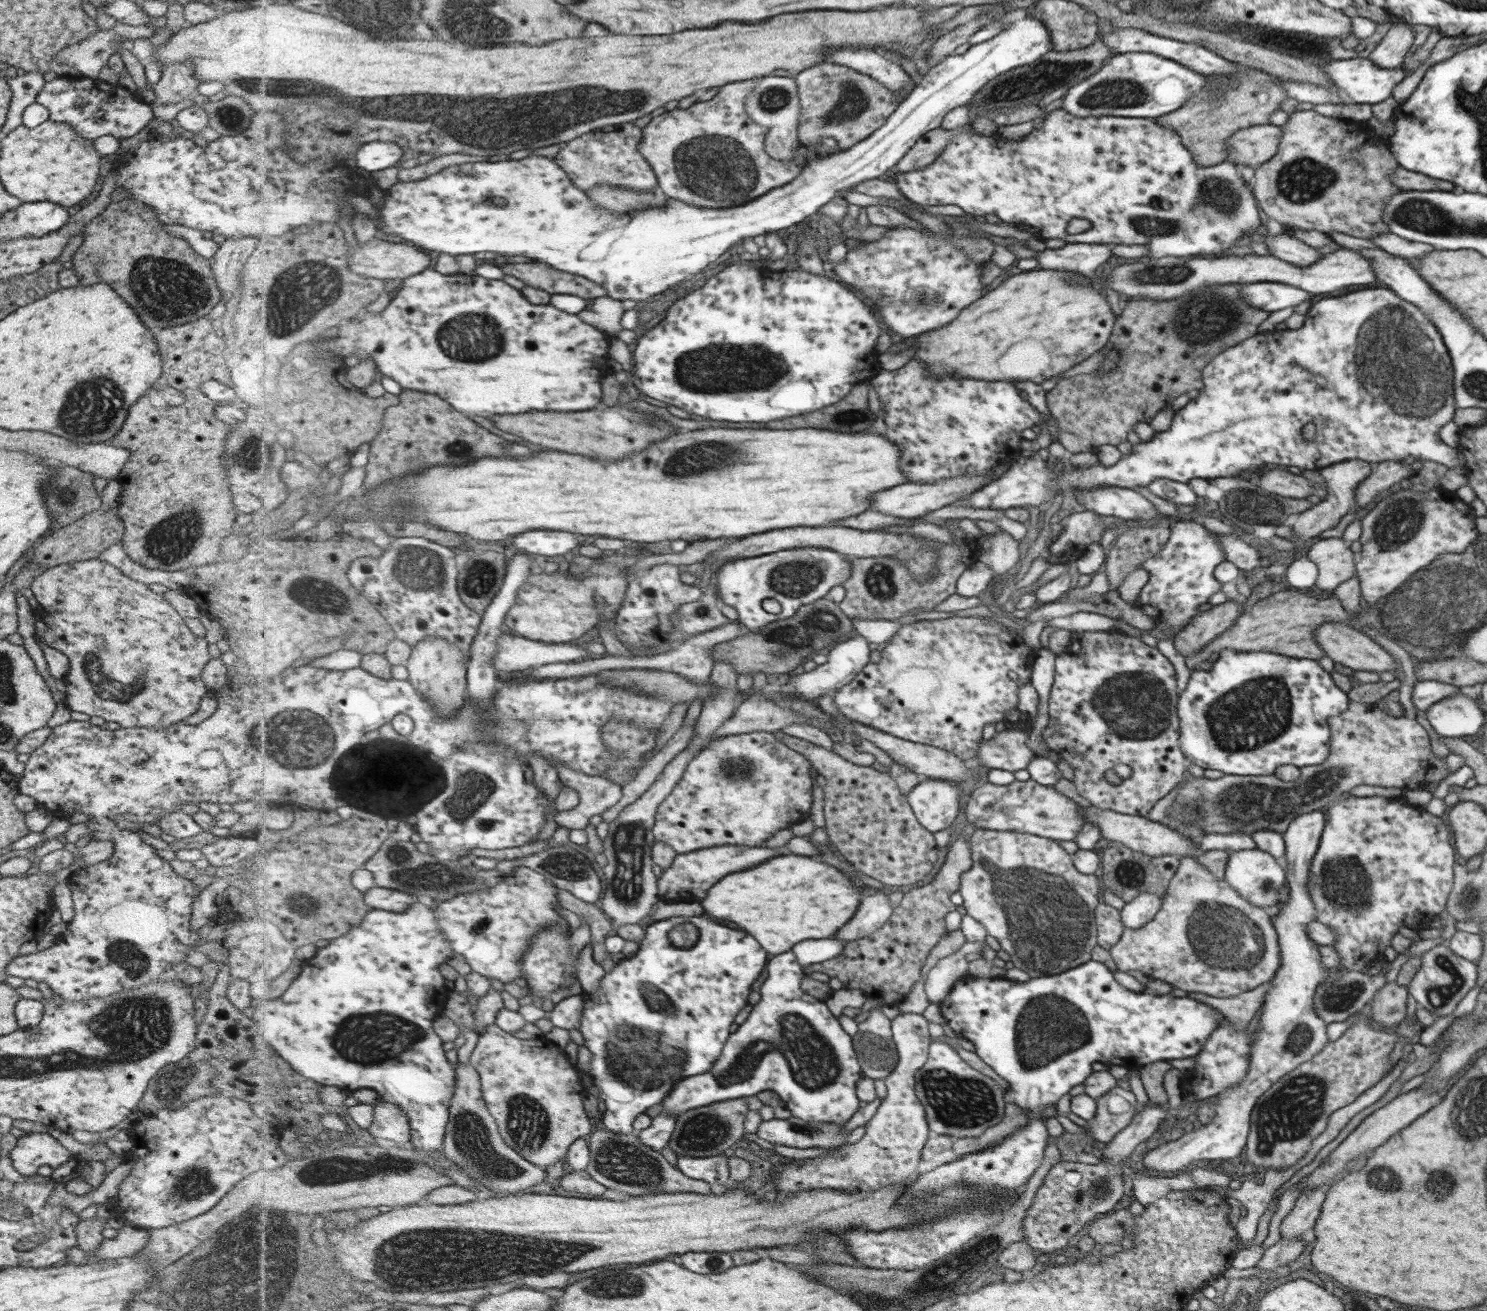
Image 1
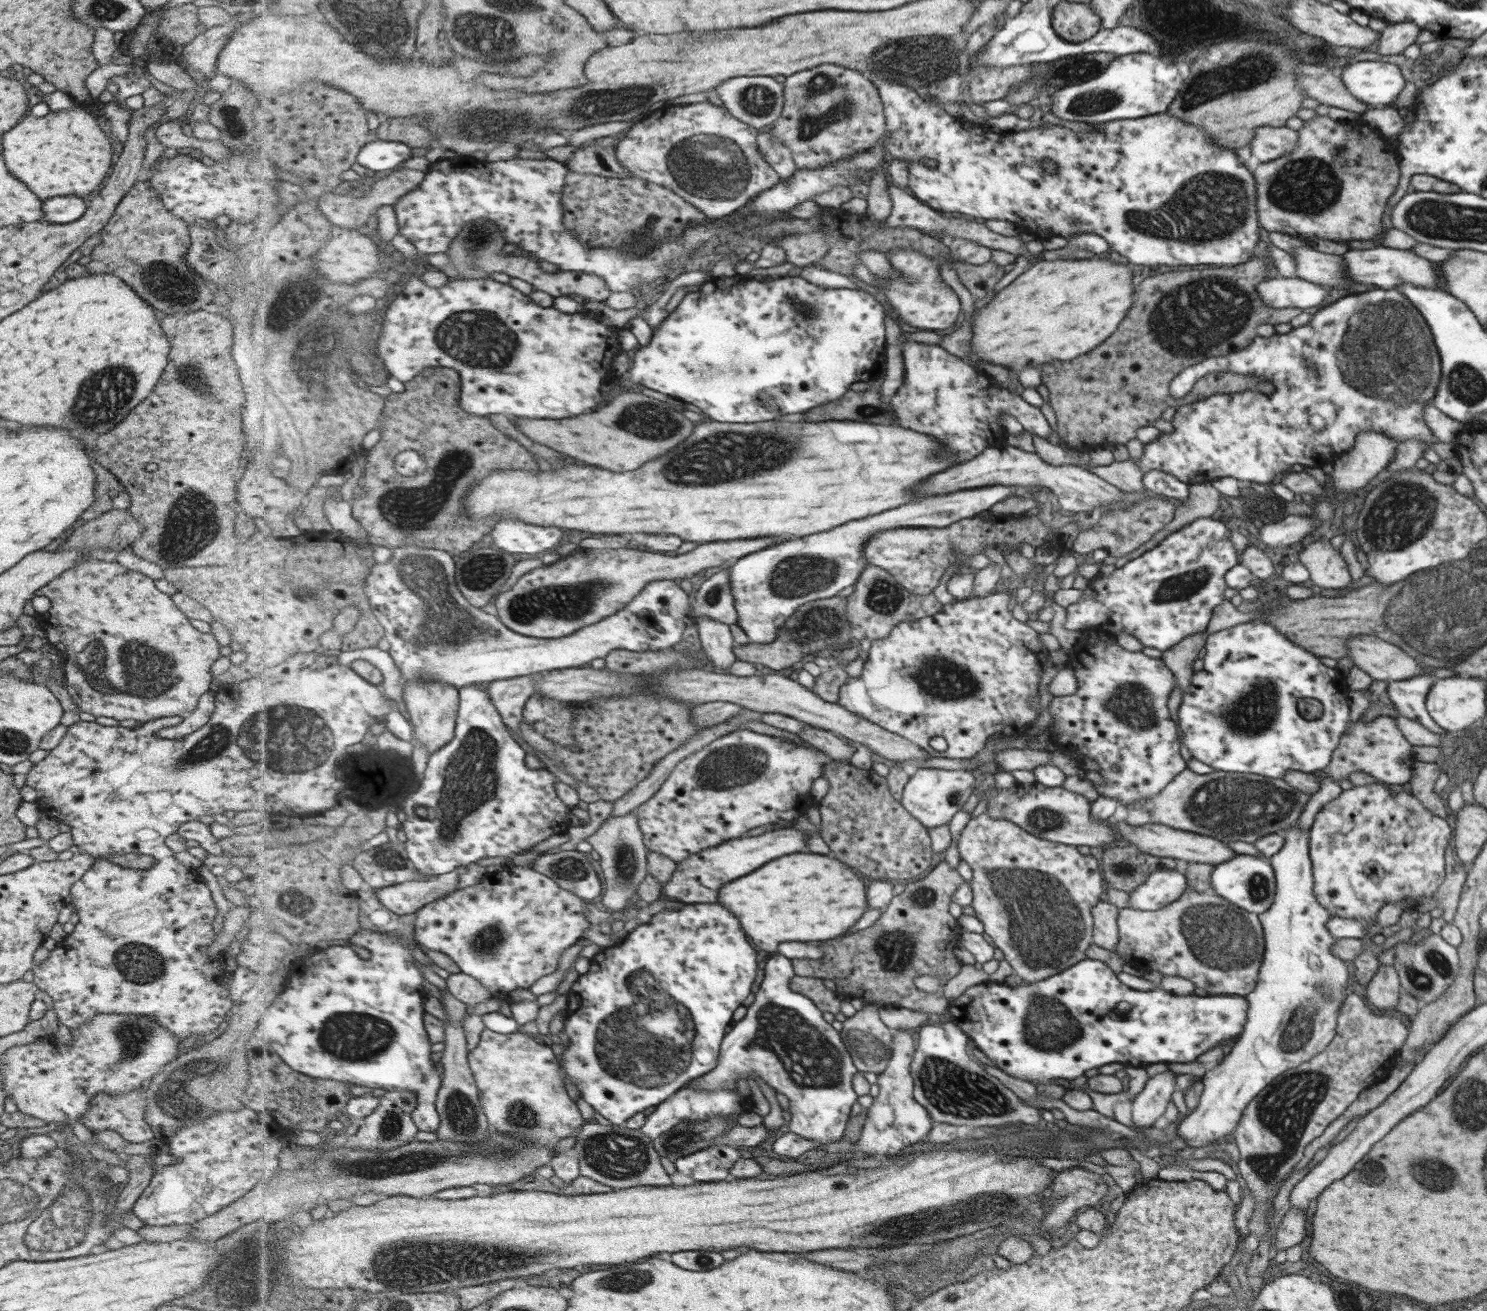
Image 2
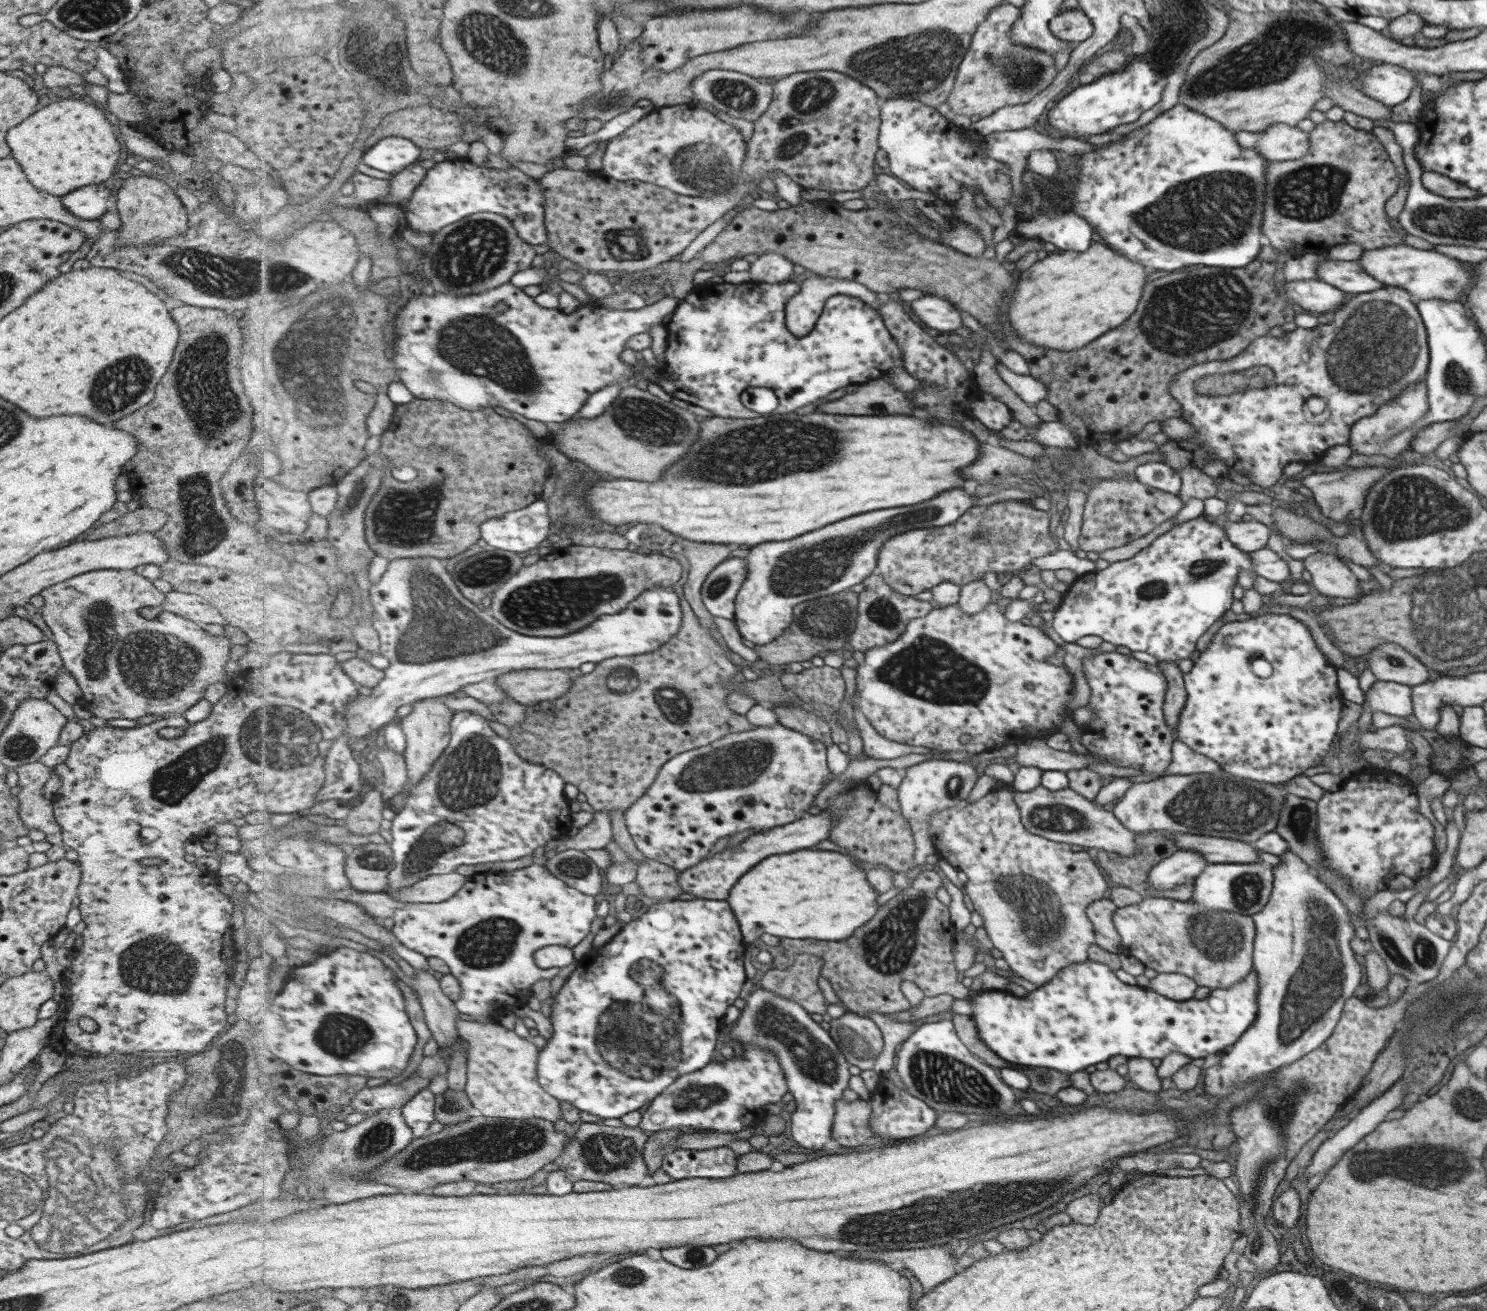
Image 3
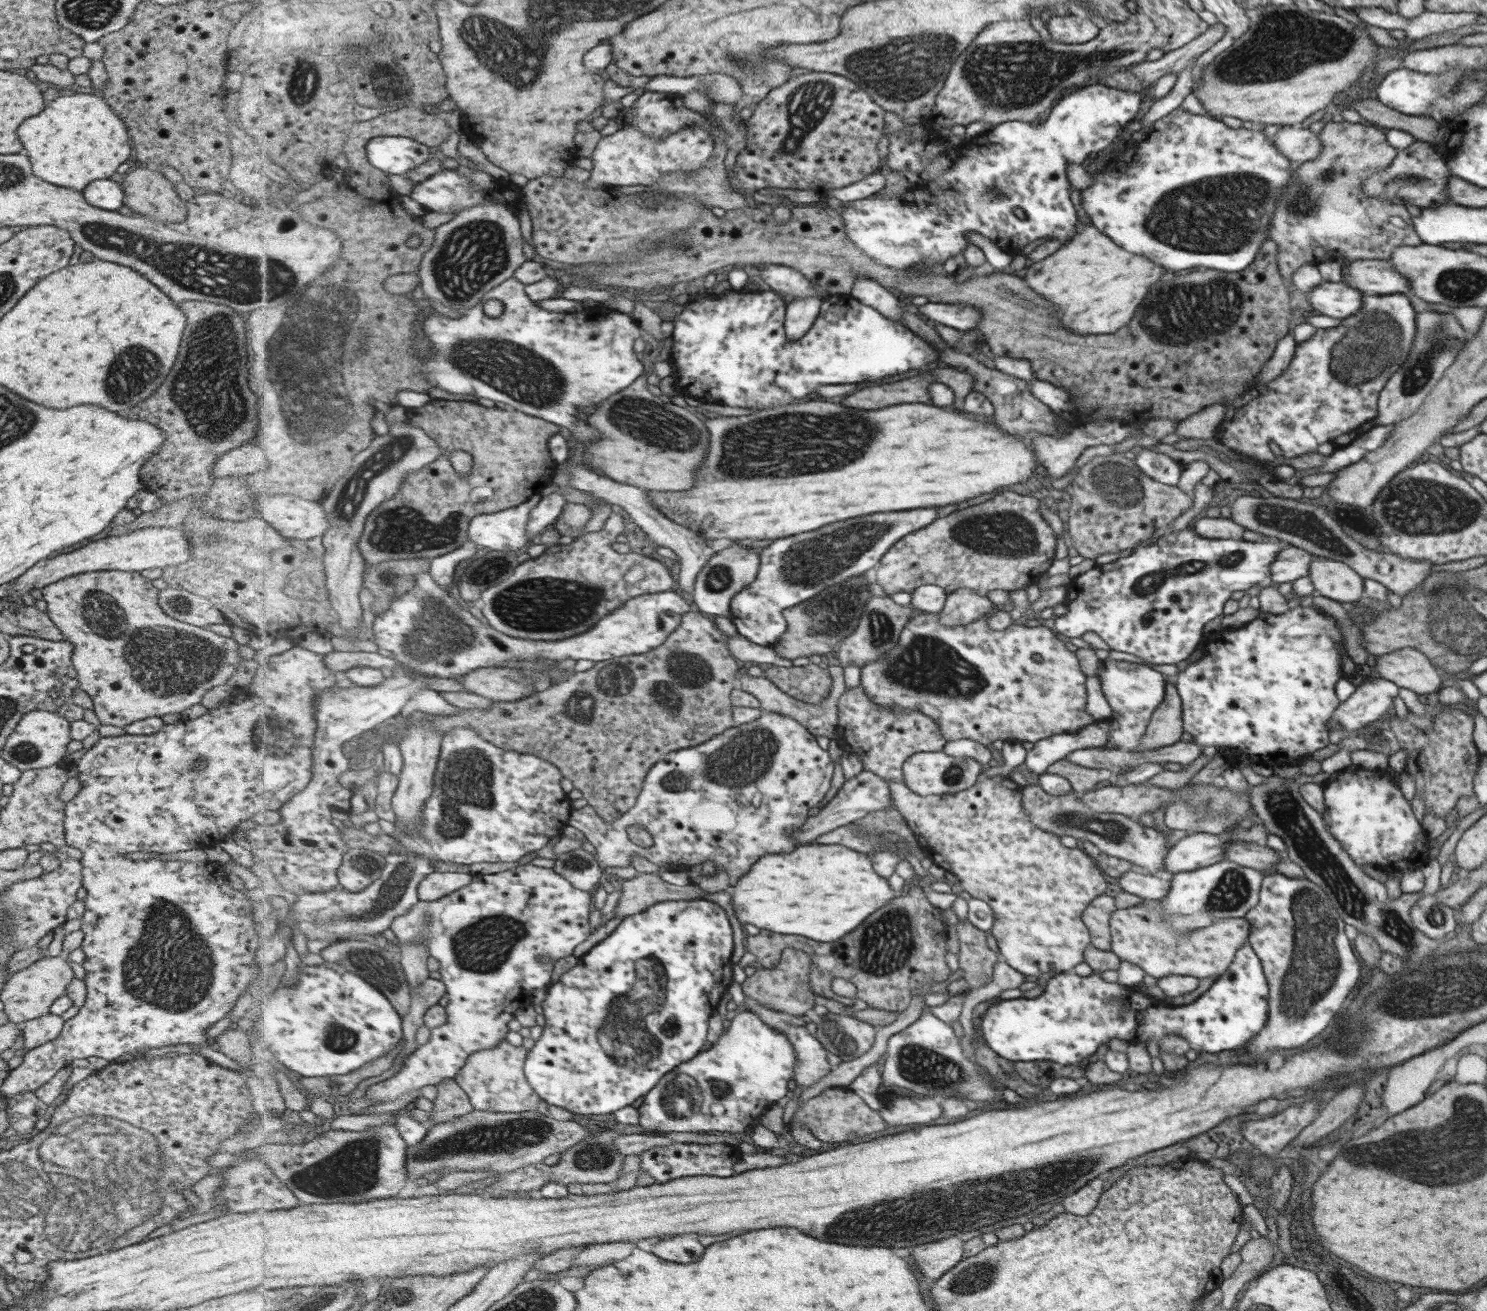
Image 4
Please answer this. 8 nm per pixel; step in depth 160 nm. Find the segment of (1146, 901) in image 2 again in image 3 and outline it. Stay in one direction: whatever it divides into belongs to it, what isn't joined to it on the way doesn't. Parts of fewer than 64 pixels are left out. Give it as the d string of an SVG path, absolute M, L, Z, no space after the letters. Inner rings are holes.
M1195 850L1177 851L1153 866L1146 875L1145 882L1155 890L1170 891L1174 886L1181 886L1194 880L1204 872L1209 862Z

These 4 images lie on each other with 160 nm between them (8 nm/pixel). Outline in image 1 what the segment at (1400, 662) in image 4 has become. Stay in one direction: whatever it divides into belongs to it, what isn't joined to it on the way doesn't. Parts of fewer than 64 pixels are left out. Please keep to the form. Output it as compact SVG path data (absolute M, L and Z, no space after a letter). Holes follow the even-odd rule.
M1323 624L1314 638L1333 662L1354 671L1394 671L1398 661L1374 637L1350 628L1346 624Z

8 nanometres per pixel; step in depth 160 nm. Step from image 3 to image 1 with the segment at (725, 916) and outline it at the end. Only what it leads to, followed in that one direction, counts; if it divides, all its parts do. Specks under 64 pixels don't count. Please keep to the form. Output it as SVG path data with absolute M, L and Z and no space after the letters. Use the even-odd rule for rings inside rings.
M704 916L694 917L671 917L662 921L651 922L647 925L647 935L640 942L640 951L635 957L625 958L618 963L613 971L606 975L601 988L597 992L584 990L585 1006L583 1013L583 1026L580 1030L584 1036L585 1046L592 1052L592 1063L590 1064L590 1075L601 1090L600 1100L606 1102L605 1116L602 1119L605 1126L612 1132L622 1134L636 1133L635 1120L644 1115L652 1106L664 1104L676 1087L688 1077L704 1076L711 1072L722 1058L722 1052L727 1047L728 1040L732 1037L732 1026L736 1024L736 1016L748 1006L750 994L762 972L767 969L770 962L768 950L762 948L762 944L748 932L734 930L730 926L722 926L710 918Z

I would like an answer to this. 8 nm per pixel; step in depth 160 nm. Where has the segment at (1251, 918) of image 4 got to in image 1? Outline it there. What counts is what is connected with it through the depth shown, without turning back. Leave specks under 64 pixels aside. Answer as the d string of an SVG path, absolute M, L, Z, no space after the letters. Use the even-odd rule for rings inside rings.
M1325 809L1315 810L1296 817L1282 834L1286 849L1284 861L1287 862L1283 866L1287 871L1289 896L1275 909L1278 913L1273 915L1282 964L1253 1022L1255 1046L1251 1048L1251 1066L1246 1078L1236 1086L1220 1092L1216 1100L1216 1114L1208 1125L1185 1132L1180 1139L1167 1139L1149 1150L1143 1157L1144 1172L1172 1172L1176 1175L1186 1172L1190 1164L1198 1160L1228 1161L1238 1157L1247 1144L1250 1112L1254 1110L1260 1096L1299 1064L1314 1059L1329 1043L1326 1034L1328 1024L1316 1013L1315 992L1326 978L1331 977L1328 976L1328 968L1320 962L1319 945L1311 939L1306 929L1318 920L1308 880L1312 860L1318 854L1326 824Z

